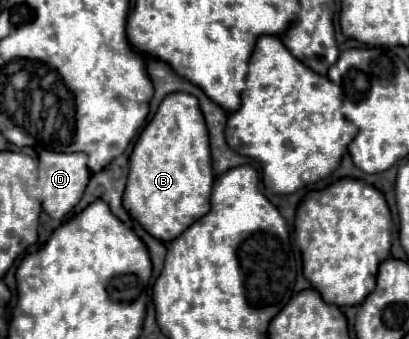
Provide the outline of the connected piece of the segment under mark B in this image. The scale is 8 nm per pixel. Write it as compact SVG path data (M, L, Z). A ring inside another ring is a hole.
M170 93L134 145L122 203L152 237L168 243L210 211L212 183L208 131L198 99L190 93Z

